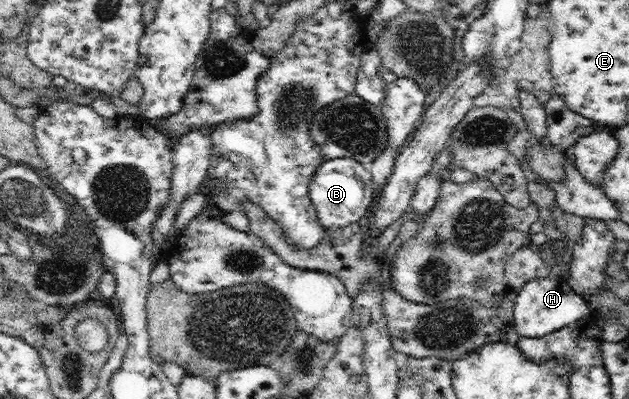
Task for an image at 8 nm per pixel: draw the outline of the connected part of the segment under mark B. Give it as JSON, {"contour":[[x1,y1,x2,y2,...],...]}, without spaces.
{"contour":[[350,157,326,159,313,174,309,184,309,195,316,209,318,220,325,230,338,230,346,224,364,222,374,200,372,175,367,165]]}

